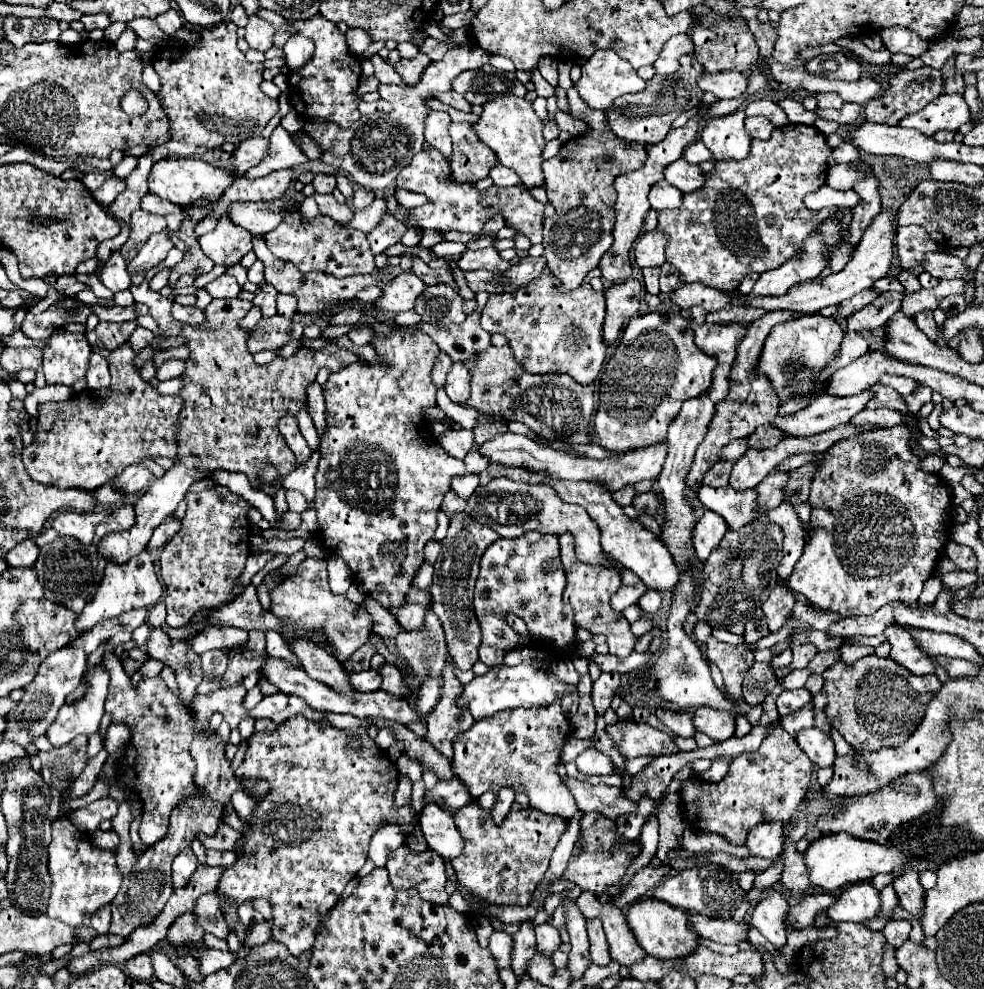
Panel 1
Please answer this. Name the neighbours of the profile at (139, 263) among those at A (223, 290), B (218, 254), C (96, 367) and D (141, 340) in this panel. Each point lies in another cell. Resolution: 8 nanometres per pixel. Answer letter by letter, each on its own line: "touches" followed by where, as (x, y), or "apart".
A: apart
B: apart
C: apart
D: apart

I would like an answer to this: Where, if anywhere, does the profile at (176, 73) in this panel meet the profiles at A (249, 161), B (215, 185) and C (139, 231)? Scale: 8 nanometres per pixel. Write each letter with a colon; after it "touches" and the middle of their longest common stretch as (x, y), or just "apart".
A: touches (250, 138)
B: touches (164, 158)
C: touches (130, 215)

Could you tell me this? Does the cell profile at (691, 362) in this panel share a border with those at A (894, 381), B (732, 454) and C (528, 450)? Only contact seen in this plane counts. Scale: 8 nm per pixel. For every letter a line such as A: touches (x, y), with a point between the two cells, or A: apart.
A: apart
B: apart
C: touches (639, 448)

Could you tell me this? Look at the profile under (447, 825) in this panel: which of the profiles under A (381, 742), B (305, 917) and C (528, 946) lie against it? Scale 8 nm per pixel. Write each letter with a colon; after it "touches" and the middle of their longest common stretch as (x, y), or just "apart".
A: apart
B: touches (422, 833)
C: apart

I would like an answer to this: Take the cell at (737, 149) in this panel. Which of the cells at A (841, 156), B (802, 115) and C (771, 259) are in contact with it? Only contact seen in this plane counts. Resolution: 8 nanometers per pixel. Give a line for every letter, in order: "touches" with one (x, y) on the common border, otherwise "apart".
A: apart
B: apart
C: touches (737, 159)

